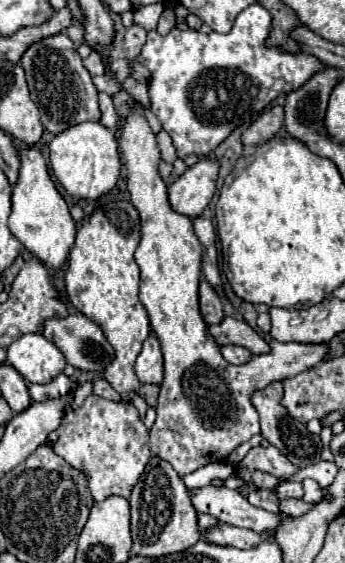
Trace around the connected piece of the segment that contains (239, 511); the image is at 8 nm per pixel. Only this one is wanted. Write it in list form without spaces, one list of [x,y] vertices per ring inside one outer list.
[[[205,485],[189,491],[189,499],[197,513],[209,513],[217,517],[221,523],[247,527],[257,533],[265,529],[277,529],[283,519],[283,513],[267,513],[263,509],[253,507],[239,491],[219,489],[215,485]]]

